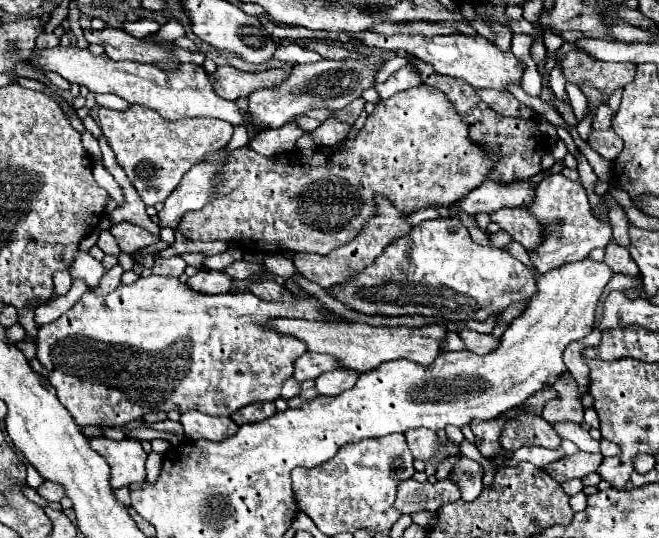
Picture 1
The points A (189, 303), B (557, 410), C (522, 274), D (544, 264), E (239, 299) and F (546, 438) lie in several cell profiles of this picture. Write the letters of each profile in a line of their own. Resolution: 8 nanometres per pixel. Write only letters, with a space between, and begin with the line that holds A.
A E
B
C
D
F

